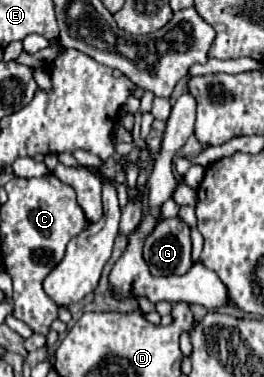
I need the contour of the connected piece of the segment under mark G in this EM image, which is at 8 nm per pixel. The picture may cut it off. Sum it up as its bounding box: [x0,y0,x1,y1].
[143,218,193,276]

